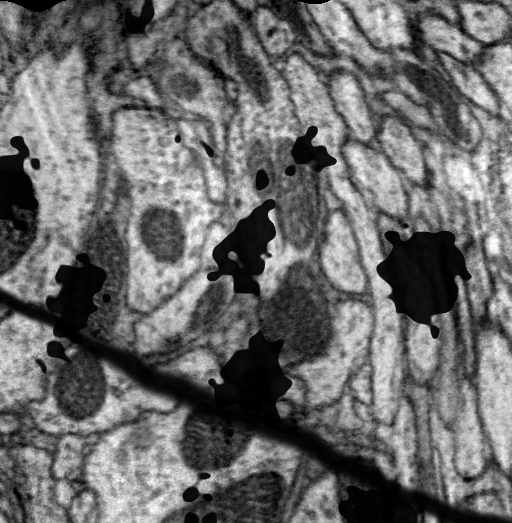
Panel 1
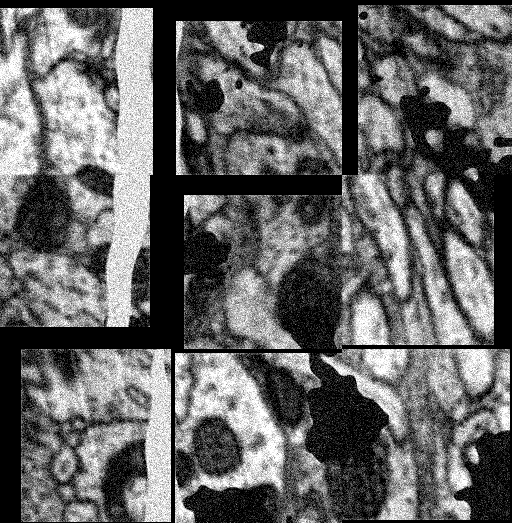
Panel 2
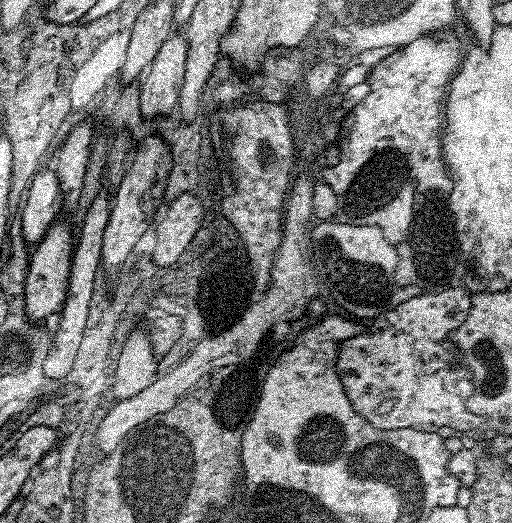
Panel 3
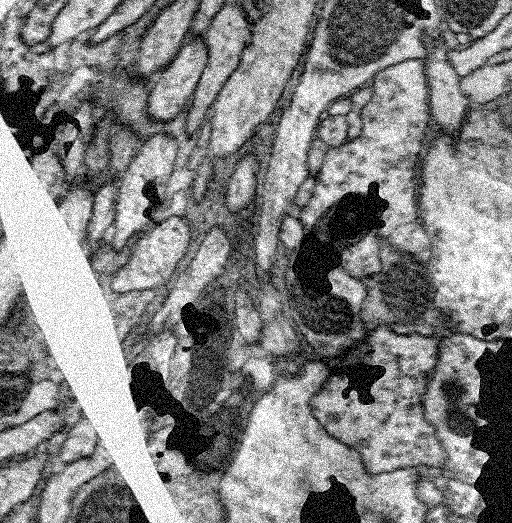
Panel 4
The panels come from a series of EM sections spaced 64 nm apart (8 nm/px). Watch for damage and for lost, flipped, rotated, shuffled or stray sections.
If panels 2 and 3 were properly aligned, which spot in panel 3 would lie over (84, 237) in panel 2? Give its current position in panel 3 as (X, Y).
(397, 263)

